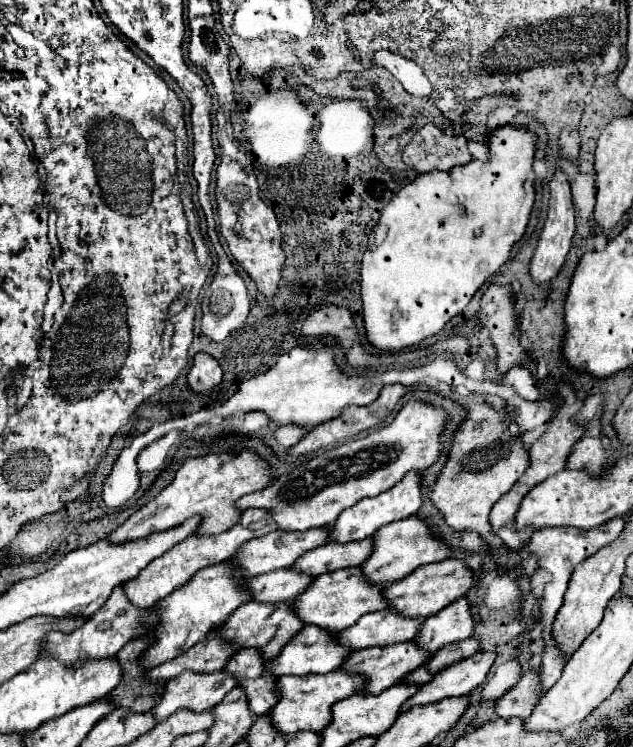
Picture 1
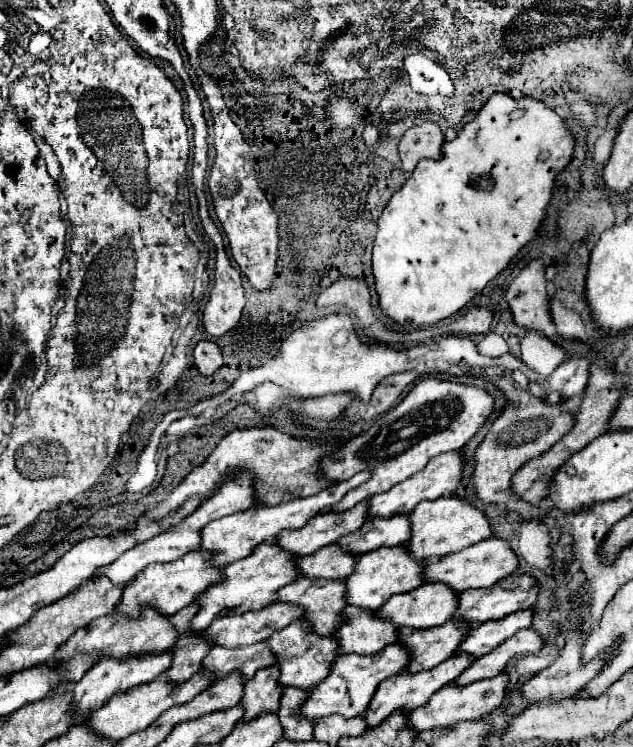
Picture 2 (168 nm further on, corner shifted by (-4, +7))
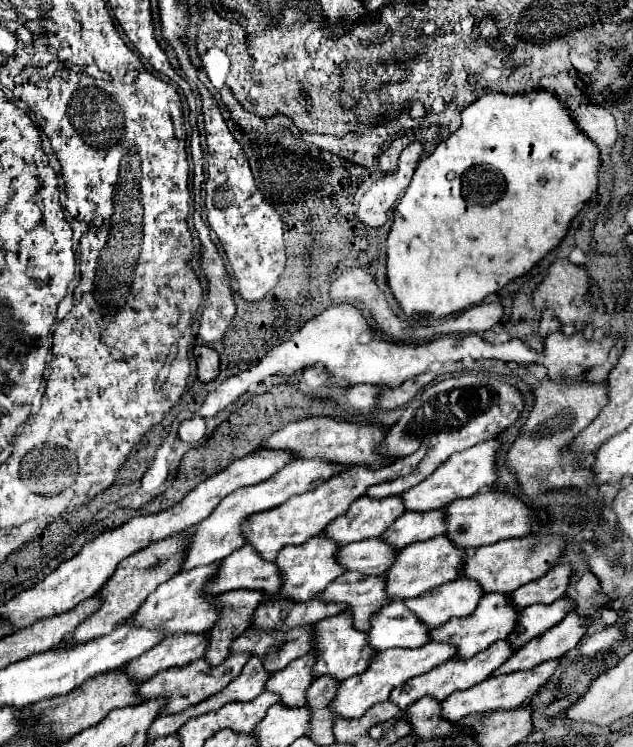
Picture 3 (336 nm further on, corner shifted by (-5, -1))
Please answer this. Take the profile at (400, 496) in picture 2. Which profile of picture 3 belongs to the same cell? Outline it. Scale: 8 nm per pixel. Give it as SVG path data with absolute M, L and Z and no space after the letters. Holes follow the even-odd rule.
M483 441L463 453L455 453L451 459L447 459L443 465L439 465L439 469L435 469L435 473L431 473L431 477L427 477L425 481L421 481L417 487L407 489L407 493L401 493L401 501L405 505L407 511L415 511L415 513L425 513L425 511L433 511L433 509L443 509L445 505L449 505L451 501L459 499L459 497L471 497L475 493L479 493L481 489L491 489L493 481L495 481L495 451L497 451L497 441Z

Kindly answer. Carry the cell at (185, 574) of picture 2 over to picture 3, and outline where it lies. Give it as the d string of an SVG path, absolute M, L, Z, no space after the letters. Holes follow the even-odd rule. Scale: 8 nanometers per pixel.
M243 545L223 561L219 561L217 573L205 583L207 595L219 595L233 589L253 589L273 593L279 589L279 573L275 563L263 561L255 549Z

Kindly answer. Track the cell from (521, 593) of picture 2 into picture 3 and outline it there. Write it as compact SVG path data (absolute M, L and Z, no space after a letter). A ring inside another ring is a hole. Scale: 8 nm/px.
M567 565L551 567L543 577L513 591L509 595L511 605L515 609L523 609L523 607L535 605L535 603L549 605L549 603L565 597L565 589L569 585L569 575L571 575L571 567L567 567Z

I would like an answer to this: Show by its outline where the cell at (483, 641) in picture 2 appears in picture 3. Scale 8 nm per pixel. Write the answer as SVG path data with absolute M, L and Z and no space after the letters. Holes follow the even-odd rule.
M567 597L557 599L551 605L529 605L527 609L521 609L517 617L517 625L507 637L509 645L513 645L513 649L519 649L529 639L557 625L571 609L573 609L573 601Z

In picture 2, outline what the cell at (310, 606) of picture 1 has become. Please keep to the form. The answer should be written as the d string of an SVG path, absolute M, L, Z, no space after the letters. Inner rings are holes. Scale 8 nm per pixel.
M396 545L396 547L382 547L370 553L364 553L356 561L354 573L346 579L350 595L348 595L348 605L358 605L364 609L380 609L392 595L396 593L408 593L414 591L424 583L424 561L410 557L406 551L406 545Z

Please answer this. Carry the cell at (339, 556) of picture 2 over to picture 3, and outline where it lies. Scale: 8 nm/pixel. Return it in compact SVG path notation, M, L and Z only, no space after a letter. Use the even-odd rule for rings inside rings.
M365 539L357 543L349 543L339 547L337 563L345 571L359 571L367 575L383 575L385 569L391 565L395 551L391 545L385 545L377 539Z

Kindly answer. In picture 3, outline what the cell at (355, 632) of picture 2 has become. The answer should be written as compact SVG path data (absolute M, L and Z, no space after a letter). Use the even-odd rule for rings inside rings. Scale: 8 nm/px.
M393 601L369 617L371 629L367 633L367 643L373 651L383 651L391 647L423 647L429 643L429 629L417 621L417 617L403 605L403 601Z

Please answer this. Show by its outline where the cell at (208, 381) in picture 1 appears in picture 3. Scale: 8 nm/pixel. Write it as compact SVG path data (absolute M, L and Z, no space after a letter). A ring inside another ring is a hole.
M197 345L193 349L195 361L197 361L197 377L203 383L213 381L219 375L219 355L215 349L207 345Z

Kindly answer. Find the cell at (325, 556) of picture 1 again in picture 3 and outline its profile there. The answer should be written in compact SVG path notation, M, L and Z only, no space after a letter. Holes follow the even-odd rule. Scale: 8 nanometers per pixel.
M407 511L391 527L387 527L387 531L379 539L391 547L403 549L411 543L427 541L437 535L443 535L445 533L443 527L445 527L445 521L441 511L431 511L431 513Z

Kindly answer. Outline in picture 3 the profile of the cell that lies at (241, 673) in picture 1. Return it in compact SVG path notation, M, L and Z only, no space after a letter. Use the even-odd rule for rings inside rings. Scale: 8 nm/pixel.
M339 613L335 617L323 619L313 625L315 629L315 663L313 663L313 675L331 675L337 681L343 681L355 673L363 673L367 669L369 659L375 655L371 647L367 647L367 635L359 633L351 625L351 615L349 613Z

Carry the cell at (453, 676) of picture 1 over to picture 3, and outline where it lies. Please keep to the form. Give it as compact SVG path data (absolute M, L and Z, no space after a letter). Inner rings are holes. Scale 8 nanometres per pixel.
M571 611L559 625L551 627L547 633L533 637L531 641L527 641L527 645L519 647L499 669L491 673L491 677L503 675L503 673L527 671L537 667L539 663L559 659L581 641L585 633L583 625L589 625L589 619Z

